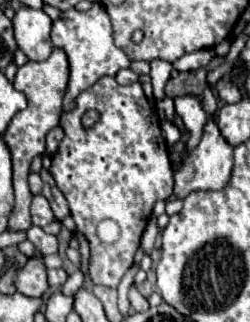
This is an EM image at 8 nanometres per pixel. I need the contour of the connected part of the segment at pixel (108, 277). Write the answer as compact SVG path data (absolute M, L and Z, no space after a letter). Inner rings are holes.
M104 76L80 92L76 106L62 114L60 128L64 130L64 140L52 156L50 174L68 200L76 230L90 242L92 282L116 288L132 266L154 202L168 200L172 194L174 168L168 144L160 134L156 112L144 96L140 82L120 86L112 76ZM90 108L100 112L100 120L92 128L84 128L82 114ZM104 218L114 220L122 230L114 244L104 244L96 236L96 226Z

